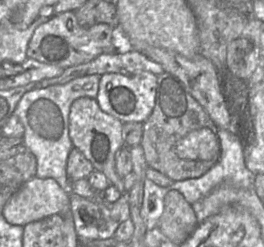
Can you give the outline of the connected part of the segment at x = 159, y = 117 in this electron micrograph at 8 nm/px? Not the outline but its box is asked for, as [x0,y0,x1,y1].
[141,72,218,181]

